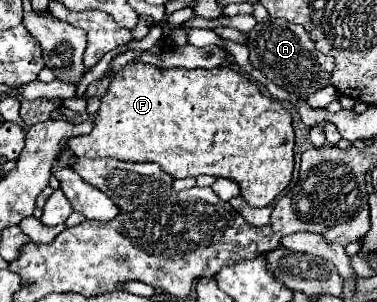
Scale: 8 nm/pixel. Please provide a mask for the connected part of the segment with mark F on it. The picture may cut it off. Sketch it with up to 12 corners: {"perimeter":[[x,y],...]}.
{"perimeter":[[127,63],[77,157],[213,175],[267,207],[291,111],[241,73]]}

